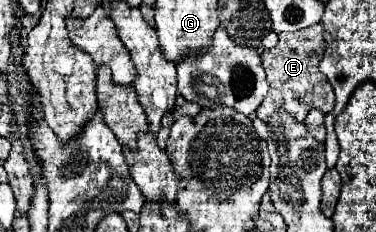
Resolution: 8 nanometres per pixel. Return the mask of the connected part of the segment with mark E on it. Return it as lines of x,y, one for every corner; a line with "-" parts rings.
321,24
309,26
299,32
287,32
287,34
281,32
279,34
279,44
261,54
261,64
265,68
265,76
269,80
271,90
269,90
269,96
265,96
265,100
261,102
261,106
255,112
259,120
267,122
267,118
273,112
285,110
303,122
307,112
313,108
317,108
325,114
333,110
333,106
335,106
333,88
325,80
325,76
319,72
319,62
323,58
323,50
325,50
325,42
323,42

